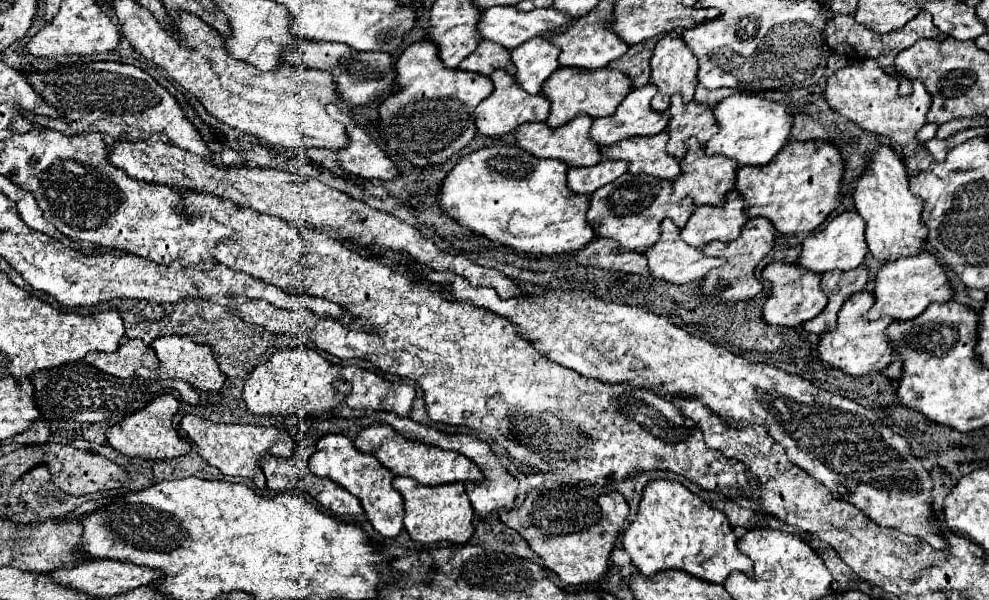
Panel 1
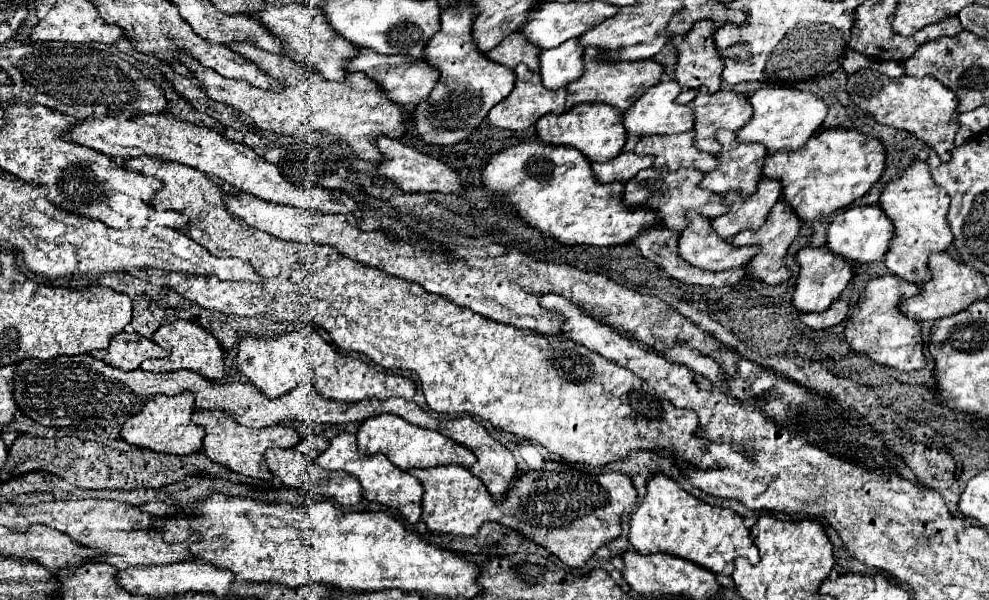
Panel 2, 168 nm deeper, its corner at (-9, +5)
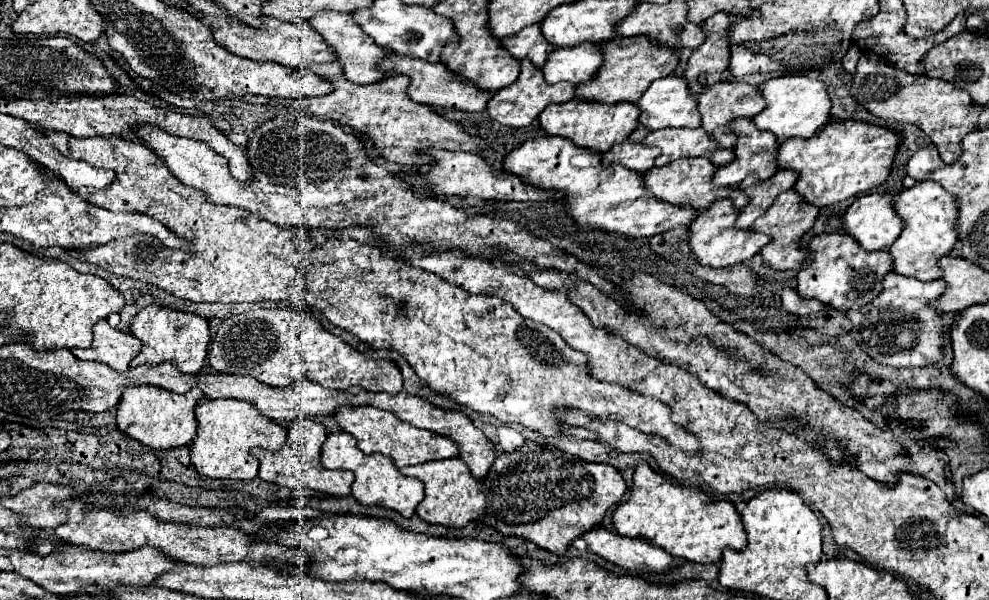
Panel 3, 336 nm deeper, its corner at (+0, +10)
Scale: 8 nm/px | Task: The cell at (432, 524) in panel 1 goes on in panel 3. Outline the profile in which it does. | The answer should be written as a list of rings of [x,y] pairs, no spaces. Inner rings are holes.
[[[526,442],[514,454],[504,452],[500,456],[510,456],[510,470],[518,470],[518,490],[516,490],[516,476],[514,476],[514,484],[512,484],[514,488],[510,488],[508,476],[506,476],[506,480],[496,480],[500,490],[494,488],[494,502],[488,500],[486,488],[482,486],[482,482],[478,482],[472,476],[472,472],[466,468],[466,464],[460,458],[422,462],[422,464],[416,464],[416,466],[400,468],[402,474],[416,476],[418,480],[424,482],[424,500],[418,504],[416,514],[428,524],[442,524],[442,526],[456,526],[456,528],[466,526],[472,520],[478,520],[482,524],[496,528],[504,536],[526,538],[526,540],[538,544],[540,548],[562,556],[578,536],[582,536],[588,530],[598,528],[604,520],[606,510],[612,504],[620,502],[622,494],[626,492],[624,478],[620,476],[620,472],[614,466],[610,466],[610,464],[590,464],[590,462],[584,462],[584,460],[572,456],[572,454],[560,452],[554,446],[538,446],[534,442]]]

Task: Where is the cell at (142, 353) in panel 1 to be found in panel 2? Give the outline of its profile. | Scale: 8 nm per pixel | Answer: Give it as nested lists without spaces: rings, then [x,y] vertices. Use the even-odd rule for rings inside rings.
[[[119,333],[111,337],[111,343],[103,351],[91,351],[91,357],[105,361],[111,367],[119,367],[125,371],[139,369],[145,359],[165,357],[167,351],[155,345],[151,339],[139,337],[137,333]]]

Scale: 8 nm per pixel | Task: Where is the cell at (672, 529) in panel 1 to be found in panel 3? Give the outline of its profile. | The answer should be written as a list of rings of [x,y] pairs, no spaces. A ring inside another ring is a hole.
[[[646,462],[636,466],[632,494],[628,502],[614,510],[612,520],[620,536],[646,538],[672,556],[700,564],[718,564],[724,548],[742,550],[748,544],[742,520],[730,500],[712,502],[698,488],[678,486],[670,480],[664,480],[664,476],[654,472]]]

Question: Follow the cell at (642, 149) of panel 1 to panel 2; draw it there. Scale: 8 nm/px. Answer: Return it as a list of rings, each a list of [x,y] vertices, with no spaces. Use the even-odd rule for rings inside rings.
[[[685,131],[677,135],[649,135],[637,143],[635,153],[653,155],[655,167],[667,165],[667,169],[697,167],[703,169],[703,173],[715,171],[719,167],[717,157],[695,149],[693,139],[695,139],[695,131]]]

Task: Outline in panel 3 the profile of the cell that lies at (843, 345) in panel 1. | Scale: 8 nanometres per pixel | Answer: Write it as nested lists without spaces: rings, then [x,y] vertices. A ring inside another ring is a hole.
[[[888,272],[882,280],[882,292],[860,310],[848,310],[846,316],[852,320],[852,336],[858,346],[872,356],[878,364],[892,368],[906,366],[930,366],[942,358],[942,324],[938,312],[928,306],[928,300],[938,298],[946,284],[944,280],[920,282],[916,278],[898,276]]]

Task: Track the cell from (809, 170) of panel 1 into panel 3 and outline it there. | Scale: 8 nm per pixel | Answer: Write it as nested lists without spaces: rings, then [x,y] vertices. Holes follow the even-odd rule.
[[[828,122],[812,138],[788,138],[776,150],[778,170],[798,172],[794,192],[808,204],[830,206],[850,196],[868,192],[880,186],[890,172],[894,154],[898,150],[896,132],[866,122]]]

